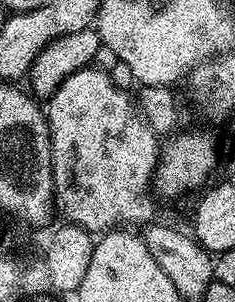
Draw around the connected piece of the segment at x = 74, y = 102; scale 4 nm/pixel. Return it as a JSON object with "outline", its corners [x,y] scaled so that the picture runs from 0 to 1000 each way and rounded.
{"outline":[[[370,219],[277,258],[196,331],[196,381],[221,470],[230,675],[285,738],[438,775],[498,748],[579,748],[562,742],[600,745],[651,725],[630,623],[638,636],[672,540],[672,450],[600,394],[566,341],[545,338],[540,311],[489,291],[434,228]]]}

